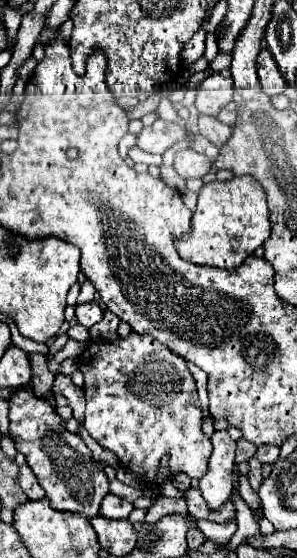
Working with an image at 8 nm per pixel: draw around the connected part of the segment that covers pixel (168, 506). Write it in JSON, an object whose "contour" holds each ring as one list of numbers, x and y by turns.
{"contour":[[158,496,154,500,154,504,150,506,148,514,146,514,146,522,148,524,156,524,160,518,168,516,168,514,188,514,188,506,184,500,176,500,176,498,166,498,166,496]]}

